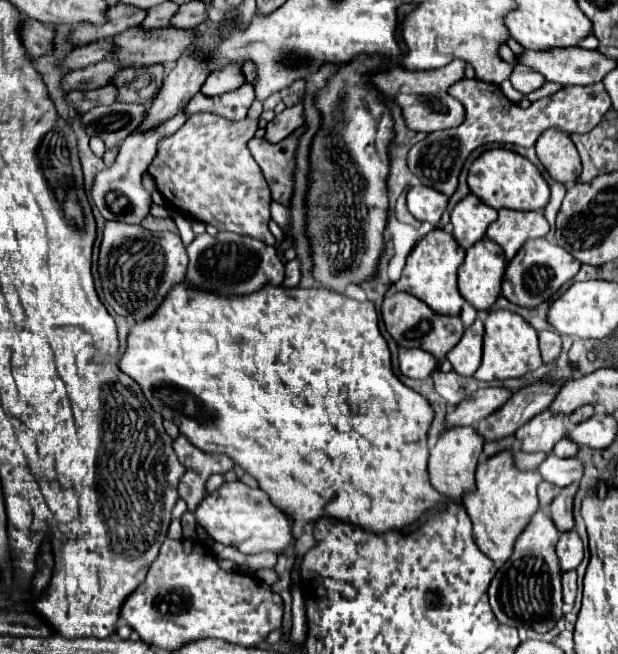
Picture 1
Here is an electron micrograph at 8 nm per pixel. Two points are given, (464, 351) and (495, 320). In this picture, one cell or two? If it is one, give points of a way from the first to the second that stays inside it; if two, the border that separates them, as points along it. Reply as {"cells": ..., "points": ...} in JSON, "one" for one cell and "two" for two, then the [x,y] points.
{"cells":"two","points":[[474,376],[474,373],[478,370],[478,367],[480,367],[480,363],[482,362],[483,338],[485,333],[483,317]]}

